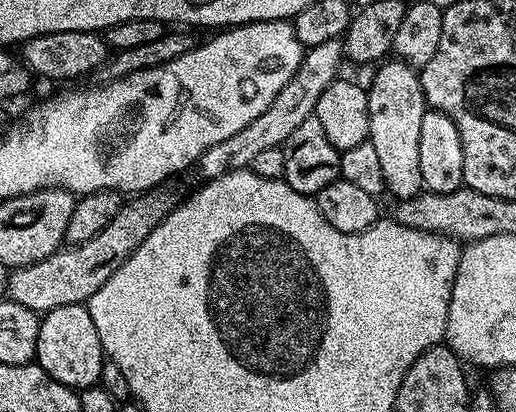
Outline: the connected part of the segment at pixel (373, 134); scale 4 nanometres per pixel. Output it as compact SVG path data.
M388 59L379 66L367 86L370 103L368 140L374 143L382 167L384 188L396 199L417 197L424 189L422 166L418 160L418 139L426 108L419 72L399 59Z

